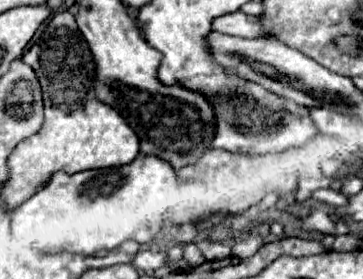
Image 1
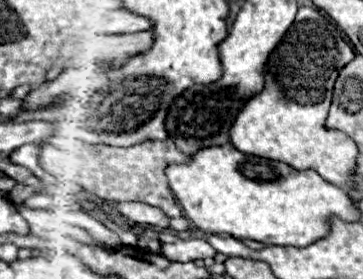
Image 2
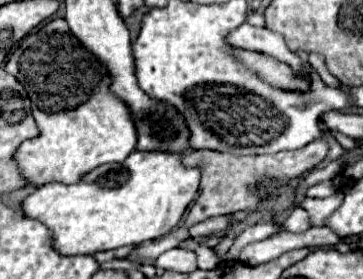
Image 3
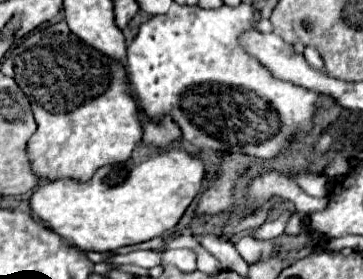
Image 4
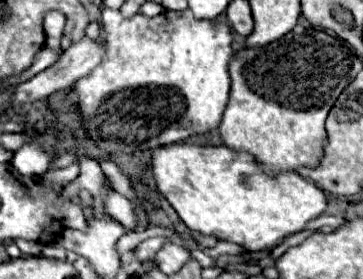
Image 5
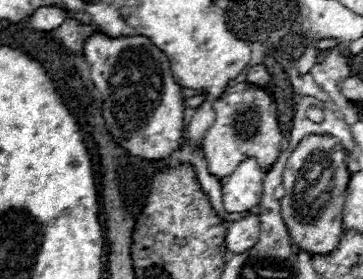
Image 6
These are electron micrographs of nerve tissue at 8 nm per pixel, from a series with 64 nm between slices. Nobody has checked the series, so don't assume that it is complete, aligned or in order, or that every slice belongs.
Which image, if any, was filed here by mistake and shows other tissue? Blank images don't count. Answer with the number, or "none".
6

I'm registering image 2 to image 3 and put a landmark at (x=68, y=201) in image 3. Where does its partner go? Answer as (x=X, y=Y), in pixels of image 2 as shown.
(x=295, y=192)

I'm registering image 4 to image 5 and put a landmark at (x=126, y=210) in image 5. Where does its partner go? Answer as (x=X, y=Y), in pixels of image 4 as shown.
(x=236, y=210)

